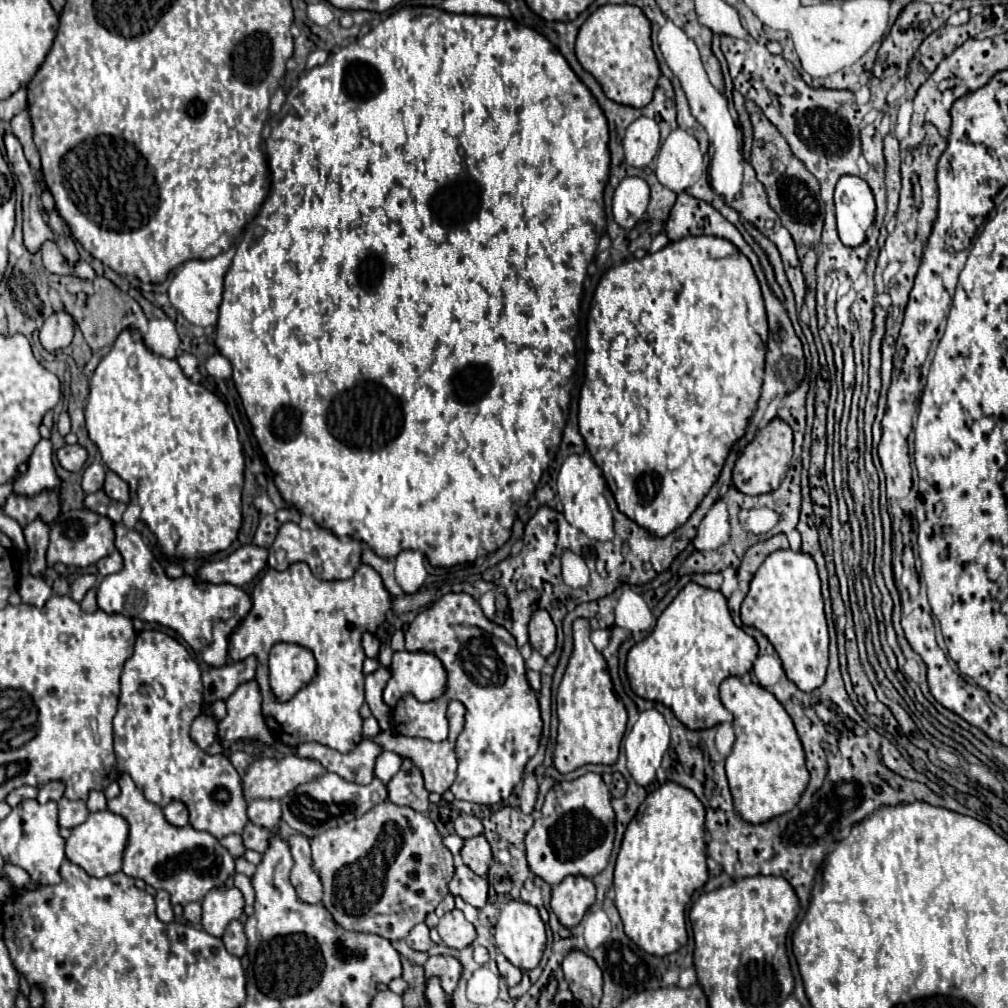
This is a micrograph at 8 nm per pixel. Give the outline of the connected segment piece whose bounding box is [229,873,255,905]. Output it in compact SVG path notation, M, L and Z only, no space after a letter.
M235 875L233 879L231 879L231 883L229 885L233 885L233 887L237 887L241 893L243 893L243 897L245 897L245 903L247 905L253 905L253 899L255 899L255 895L253 895L253 887L251 887L251 881L249 881L249 877L247 875Z

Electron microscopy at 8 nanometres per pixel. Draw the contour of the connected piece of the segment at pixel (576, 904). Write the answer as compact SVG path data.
M565 877L551 889L551 909L559 923L575 927L595 901L595 885L585 877Z

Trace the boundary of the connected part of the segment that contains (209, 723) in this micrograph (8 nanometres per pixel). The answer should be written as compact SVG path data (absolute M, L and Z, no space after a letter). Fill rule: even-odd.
M199 715L191 723L191 735L193 735L193 741L201 749L207 749L215 741L215 735L217 735L217 719L213 715Z

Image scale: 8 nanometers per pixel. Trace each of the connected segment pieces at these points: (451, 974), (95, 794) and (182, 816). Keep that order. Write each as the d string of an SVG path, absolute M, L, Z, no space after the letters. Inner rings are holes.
M437 955L437 957L429 957L423 967L425 967L425 979L437 977L447 995L451 995L455 991L457 981L461 977L461 963L457 959Z
M91 791L89 799L87 799L87 809L89 811L101 811L107 807L107 799L101 791Z
M169 803L167 807L167 821L173 827L185 827L187 825L187 811L183 803Z

